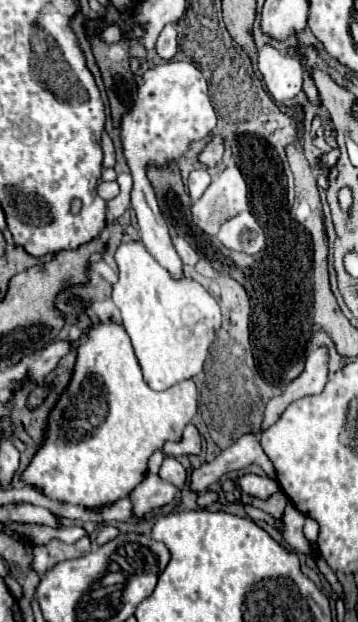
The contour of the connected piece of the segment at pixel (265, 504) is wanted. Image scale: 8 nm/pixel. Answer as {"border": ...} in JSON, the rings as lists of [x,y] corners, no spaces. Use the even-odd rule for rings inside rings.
{"border":[[[273,493],[269,499],[253,499],[251,505],[261,509],[261,511],[265,511],[265,513],[269,513],[275,519],[281,519],[283,517],[283,509],[287,505],[287,499],[281,493]]]}

